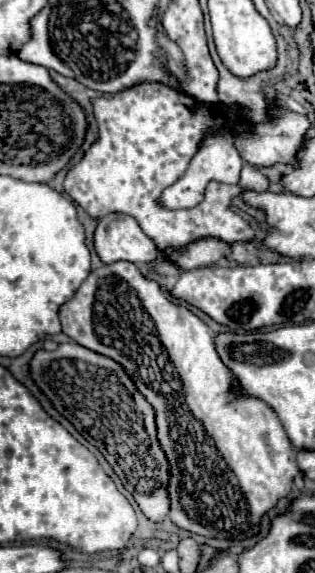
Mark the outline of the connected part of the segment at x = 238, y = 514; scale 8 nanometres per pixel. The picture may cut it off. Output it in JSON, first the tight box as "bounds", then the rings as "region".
{"bounds":[61,261,299,541],"region":[[[115,261],[89,273],[77,295],[61,307],[63,333],[75,343],[121,363],[139,391],[157,411],[157,433],[171,463],[169,519],[179,527],[203,537],[243,541],[259,533],[261,517],[287,497],[299,473],[295,451],[277,415],[261,399],[237,397],[229,389],[233,375],[221,363],[209,327],[185,305],[171,301],[157,281],[141,275],[135,263]]]}

